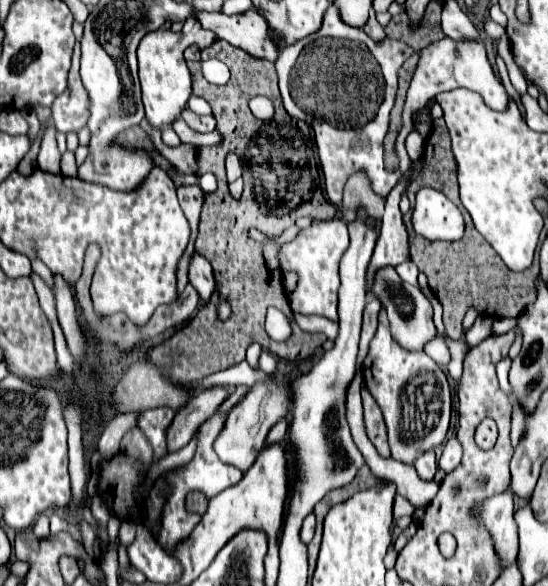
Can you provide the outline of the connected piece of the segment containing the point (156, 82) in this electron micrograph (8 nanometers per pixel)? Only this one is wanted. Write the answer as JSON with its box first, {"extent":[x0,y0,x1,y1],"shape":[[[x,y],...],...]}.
{"extent":[137,16,216,126],"shape":[[[189,16],[185,20],[183,32],[175,34],[171,30],[159,28],[155,32],[149,32],[139,48],[137,48],[137,58],[139,58],[139,80],[141,80],[141,90],[143,90],[143,104],[145,104],[145,114],[147,120],[153,126],[163,126],[171,124],[183,106],[187,104],[191,96],[191,74],[183,58],[183,50],[191,44],[197,44],[200,49],[210,46],[216,40],[216,34],[211,30],[203,30],[197,22],[195,16]]]}

